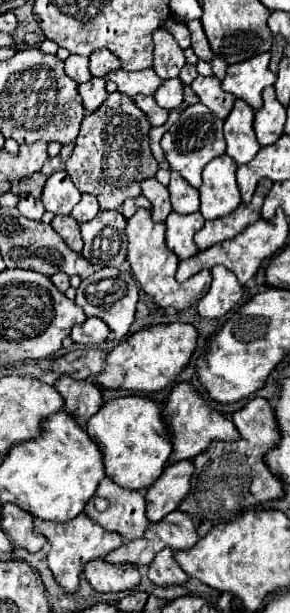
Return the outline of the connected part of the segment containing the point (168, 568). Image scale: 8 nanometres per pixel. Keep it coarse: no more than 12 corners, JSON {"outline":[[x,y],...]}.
{"outline":[[171,548],[155,556],[147,578],[157,586],[179,586],[189,576]]}

